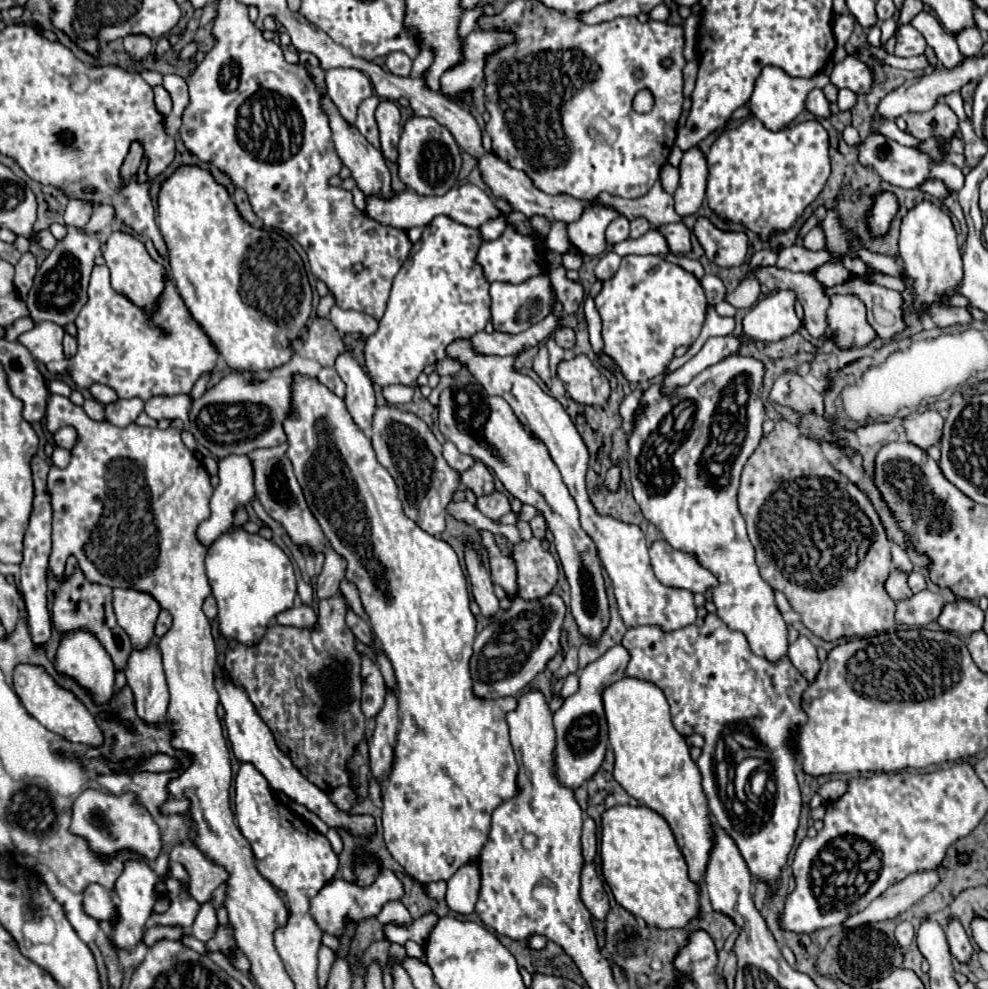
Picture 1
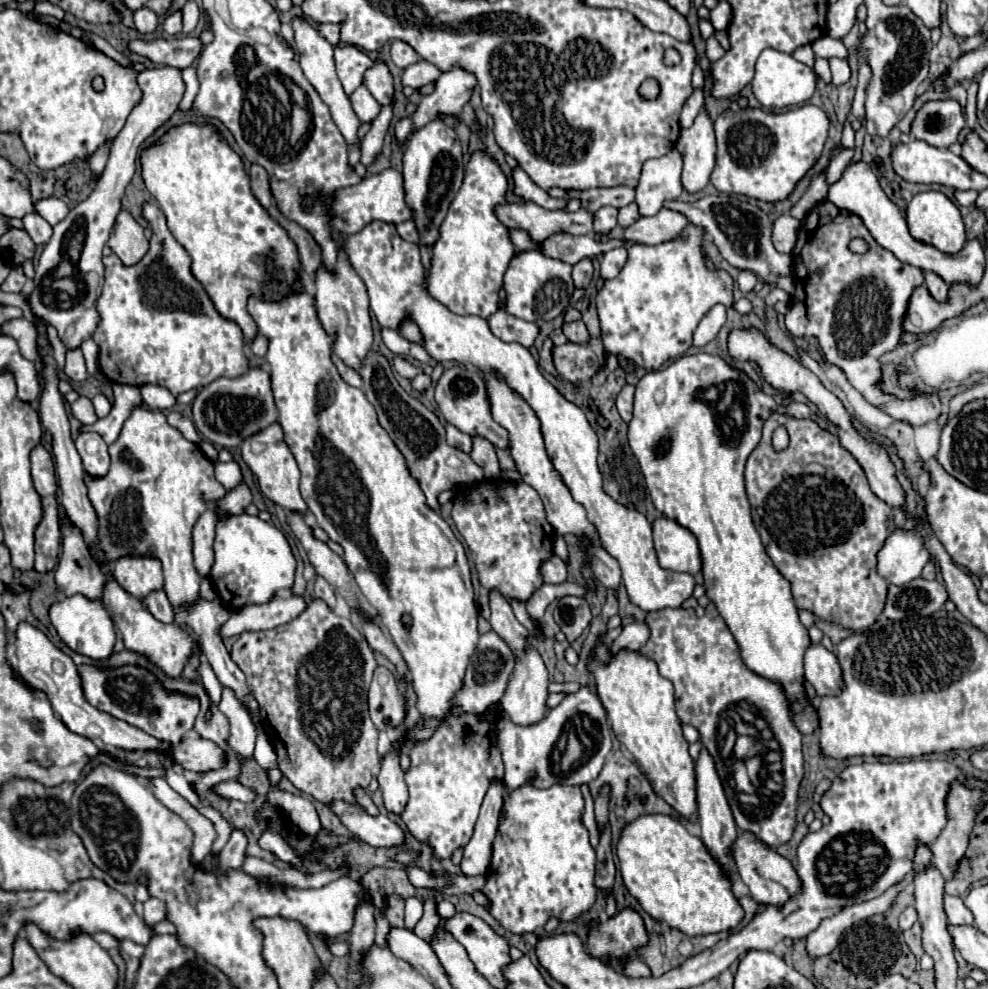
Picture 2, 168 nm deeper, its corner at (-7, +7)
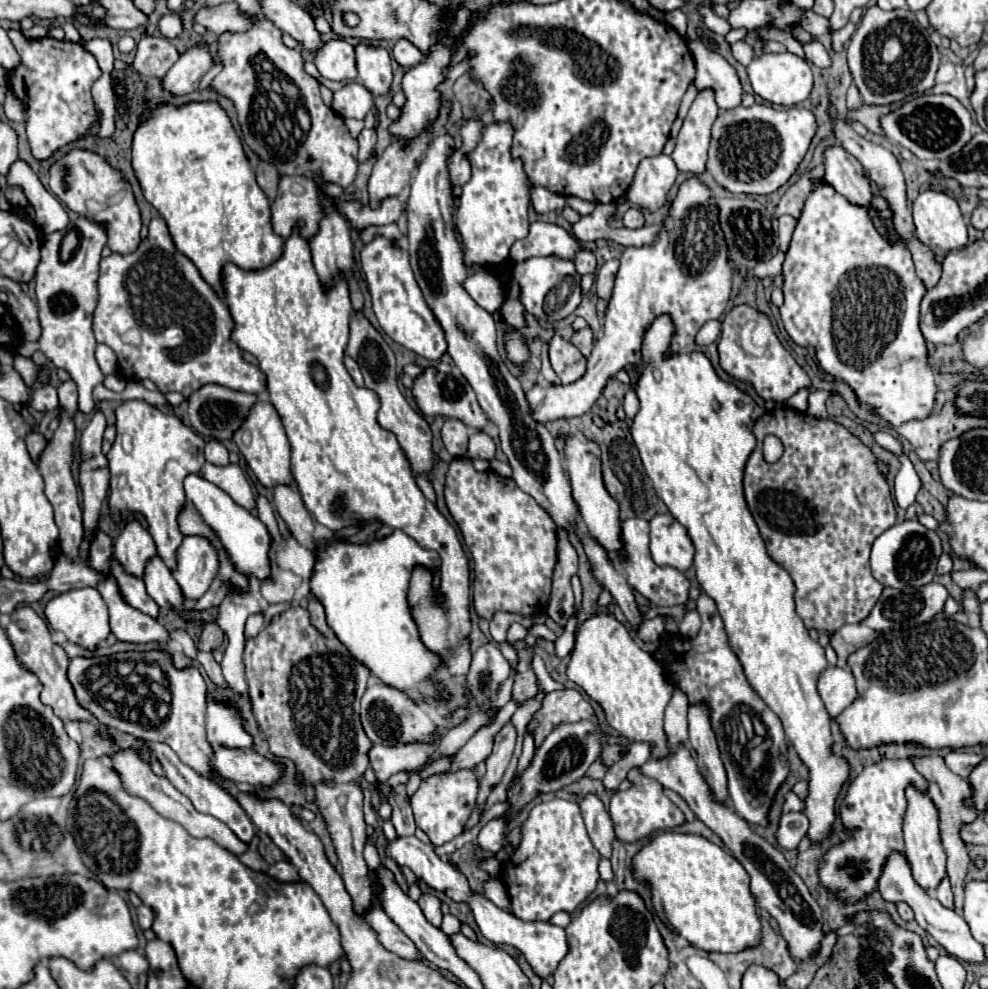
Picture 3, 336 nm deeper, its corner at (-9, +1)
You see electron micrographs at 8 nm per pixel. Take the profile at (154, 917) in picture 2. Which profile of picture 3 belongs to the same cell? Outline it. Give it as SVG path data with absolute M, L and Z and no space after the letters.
M140 905L140 907L136 909L136 913L138 913L138 925L140 925L140 929L150 929L150 925L152 925L152 921L154 921L152 909L146 907L146 905Z

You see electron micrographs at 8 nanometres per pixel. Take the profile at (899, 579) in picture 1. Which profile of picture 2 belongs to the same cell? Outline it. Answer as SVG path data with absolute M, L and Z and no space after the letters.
M896 529L878 553L878 573L892 585L906 585L920 577L928 561L930 553L924 549L922 537Z

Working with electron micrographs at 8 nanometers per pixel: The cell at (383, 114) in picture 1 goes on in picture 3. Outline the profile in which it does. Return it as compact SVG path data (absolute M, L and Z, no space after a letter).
M358 43L354 47L354 53L356 53L356 69L360 81L374 95L386 95L392 85L392 67L388 51L384 47Z

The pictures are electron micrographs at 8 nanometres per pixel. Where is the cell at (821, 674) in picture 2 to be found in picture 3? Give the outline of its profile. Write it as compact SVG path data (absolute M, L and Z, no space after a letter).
M828 667L820 675L818 693L826 705L830 719L836 719L858 697L852 673L840 667Z

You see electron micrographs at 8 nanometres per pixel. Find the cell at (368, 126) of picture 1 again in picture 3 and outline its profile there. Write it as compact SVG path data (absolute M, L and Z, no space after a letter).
M360 83L346 85L338 91L334 91L334 95L332 95L332 109L344 117L364 119L364 115L368 115L370 107L372 107L372 97L370 97L368 89Z

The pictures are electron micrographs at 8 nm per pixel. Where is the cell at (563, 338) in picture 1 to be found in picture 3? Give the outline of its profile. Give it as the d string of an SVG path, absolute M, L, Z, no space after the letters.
M588 327L576 331L576 333L572 335L570 341L578 347L578 351L580 351L584 357L590 355L590 351L592 351L592 343L594 343L594 337L592 337L592 331L590 331Z

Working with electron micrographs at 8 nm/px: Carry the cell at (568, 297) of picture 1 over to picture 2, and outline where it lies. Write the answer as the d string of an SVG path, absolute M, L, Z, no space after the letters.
M582 259L580 263L576 263L572 269L572 279L574 279L576 289L586 289L592 281L592 261Z

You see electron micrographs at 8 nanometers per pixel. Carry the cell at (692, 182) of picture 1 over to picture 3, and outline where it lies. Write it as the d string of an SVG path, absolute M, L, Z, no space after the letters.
M712 89L698 91L684 125L676 137L676 147L672 159L680 171L700 175L706 169L708 145L710 145L710 127L718 115L718 105L714 101Z

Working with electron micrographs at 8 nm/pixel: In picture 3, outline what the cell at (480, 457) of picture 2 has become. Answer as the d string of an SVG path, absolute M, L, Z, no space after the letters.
M474 431L468 443L468 457L470 459L494 459L494 441L484 431Z

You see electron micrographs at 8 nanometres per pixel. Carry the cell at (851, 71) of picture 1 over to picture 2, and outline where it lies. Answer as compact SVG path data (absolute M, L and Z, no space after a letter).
M824 35L818 41L814 41L812 43L812 49L814 49L814 53L818 57L824 57L824 59L832 59L832 57L840 57L844 61L848 59L848 49L844 47L844 43L838 41L838 39L832 39L828 35Z

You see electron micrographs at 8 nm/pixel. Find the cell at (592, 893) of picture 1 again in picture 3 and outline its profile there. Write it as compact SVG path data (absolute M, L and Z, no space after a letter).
M586 795L580 801L580 811L588 829L588 835L602 857L610 857L612 843L614 843L614 827L612 819L596 795Z

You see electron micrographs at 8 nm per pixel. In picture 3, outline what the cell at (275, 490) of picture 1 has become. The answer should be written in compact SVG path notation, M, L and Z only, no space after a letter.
M258 399L254 407L250 407L250 415L246 415L246 423L238 427L234 433L234 443L240 449L240 455L246 459L248 467L256 473L258 481L266 487L274 487L280 483L292 483L290 473L290 443L286 437L286 431L278 419L278 413L274 411L274 405L266 399Z

